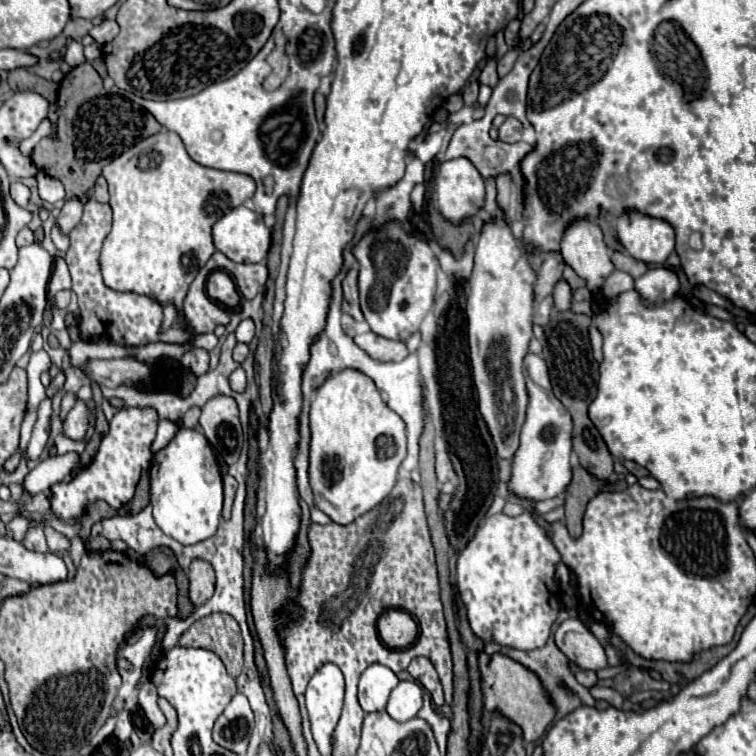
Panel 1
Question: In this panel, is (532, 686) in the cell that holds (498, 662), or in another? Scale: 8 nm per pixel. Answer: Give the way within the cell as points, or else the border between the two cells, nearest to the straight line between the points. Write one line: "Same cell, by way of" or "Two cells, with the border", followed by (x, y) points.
Same cell, by way of (513, 675)

